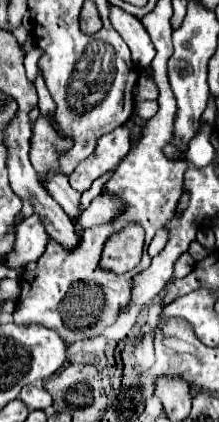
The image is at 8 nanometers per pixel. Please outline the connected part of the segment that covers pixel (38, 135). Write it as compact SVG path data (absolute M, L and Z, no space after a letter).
M39 117L33 123L33 139L31 139L31 163L43 183L43 175L47 171L59 171L59 155L65 155L71 149L71 141L61 139L51 127L47 117Z

